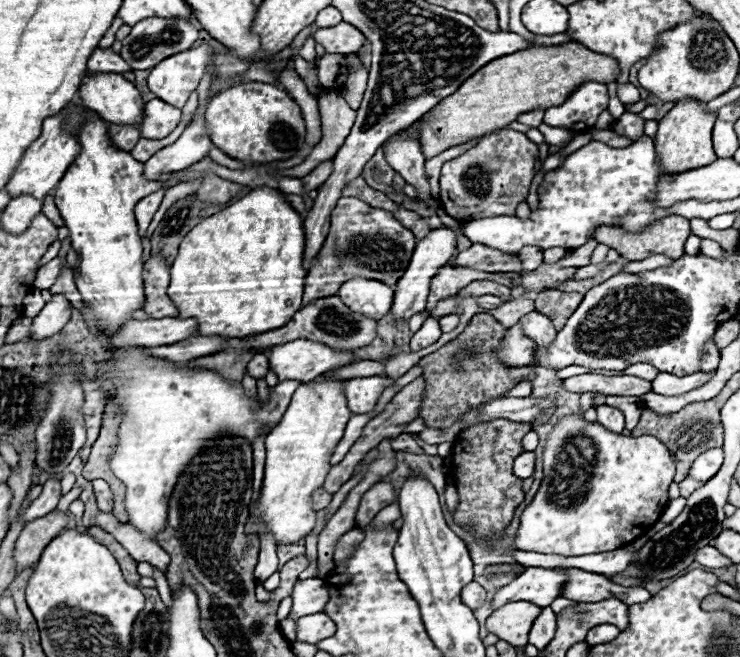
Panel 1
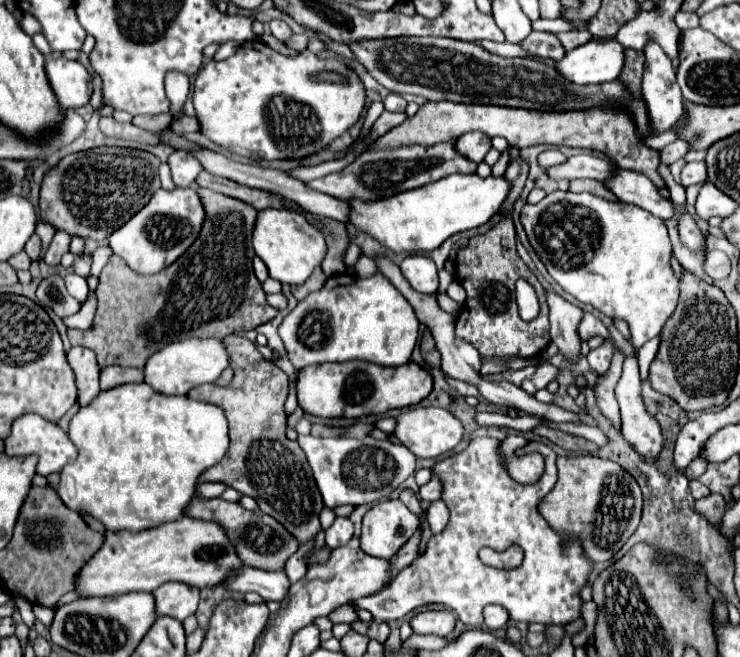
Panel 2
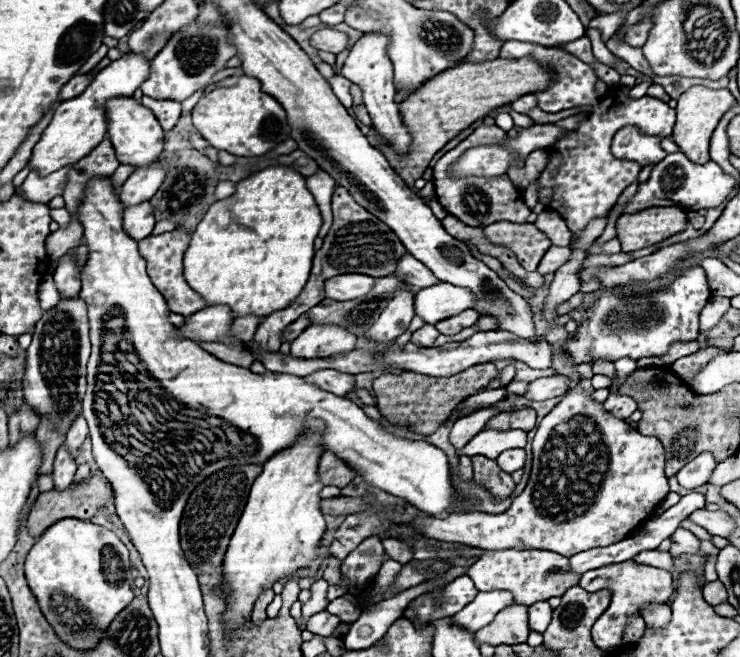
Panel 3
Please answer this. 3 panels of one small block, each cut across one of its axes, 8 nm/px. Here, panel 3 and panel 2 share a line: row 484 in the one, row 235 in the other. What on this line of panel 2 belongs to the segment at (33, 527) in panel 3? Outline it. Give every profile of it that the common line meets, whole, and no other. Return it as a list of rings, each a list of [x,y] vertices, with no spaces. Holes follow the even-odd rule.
[[[102,146],[70,154],[44,176],[38,218],[70,236],[100,242],[148,204],[152,194],[160,188],[158,166],[160,160],[154,154],[132,148]]]

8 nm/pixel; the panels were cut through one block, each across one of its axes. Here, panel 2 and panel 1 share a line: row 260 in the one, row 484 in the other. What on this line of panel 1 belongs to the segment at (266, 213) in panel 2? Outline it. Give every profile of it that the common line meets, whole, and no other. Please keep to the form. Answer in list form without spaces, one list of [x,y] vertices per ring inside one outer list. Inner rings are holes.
[[[322,374],[306,386],[300,386],[280,424],[266,436],[266,470],[256,514],[270,528],[278,544],[294,544],[314,528],[316,512],[312,510],[312,492],[324,484],[330,470],[330,456],[352,418],[346,406],[344,382]]]

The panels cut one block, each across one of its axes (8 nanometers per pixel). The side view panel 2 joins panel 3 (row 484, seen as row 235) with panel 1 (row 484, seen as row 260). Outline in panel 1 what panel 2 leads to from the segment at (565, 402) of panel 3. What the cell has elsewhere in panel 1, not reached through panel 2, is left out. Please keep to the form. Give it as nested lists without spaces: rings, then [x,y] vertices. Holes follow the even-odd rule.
[[[580,414],[576,416],[568,416],[568,418],[562,418],[554,432],[550,434],[548,442],[546,442],[546,448],[544,448],[544,480],[542,480],[542,486],[536,494],[536,498],[532,500],[532,504],[522,512],[520,516],[520,528],[516,532],[516,538],[514,538],[514,546],[518,550],[526,550],[526,552],[540,552],[540,554],[560,554],[560,556],[584,556],[584,554],[598,554],[598,552],[610,552],[610,550],[616,550],[620,548],[622,544],[630,544],[632,540],[640,538],[662,514],[666,502],[668,502],[668,486],[674,482],[674,474],[676,474],[676,462],[674,458],[670,456],[668,448],[656,440],[654,436],[640,436],[640,438],[632,438],[632,436],[622,436],[622,434],[614,434],[614,432],[608,432],[606,428],[602,428],[600,424],[590,424],[586,422]]]

